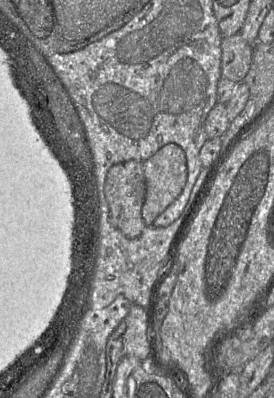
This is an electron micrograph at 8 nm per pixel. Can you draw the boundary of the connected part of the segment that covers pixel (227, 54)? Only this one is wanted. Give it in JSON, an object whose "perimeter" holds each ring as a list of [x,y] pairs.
{"perimeter":[[[239,33],[224,37],[221,48],[221,76],[236,84],[242,83],[251,66],[253,45]]]}

